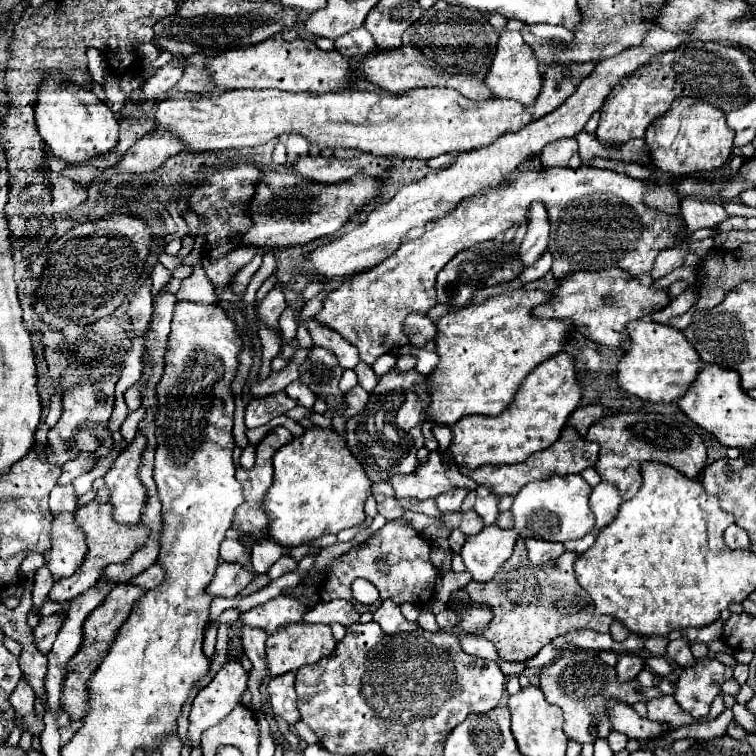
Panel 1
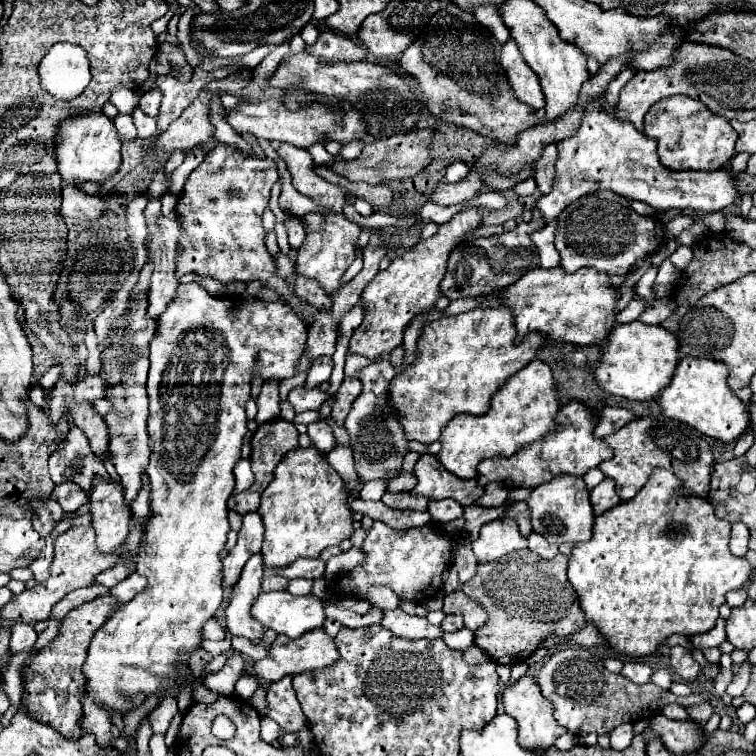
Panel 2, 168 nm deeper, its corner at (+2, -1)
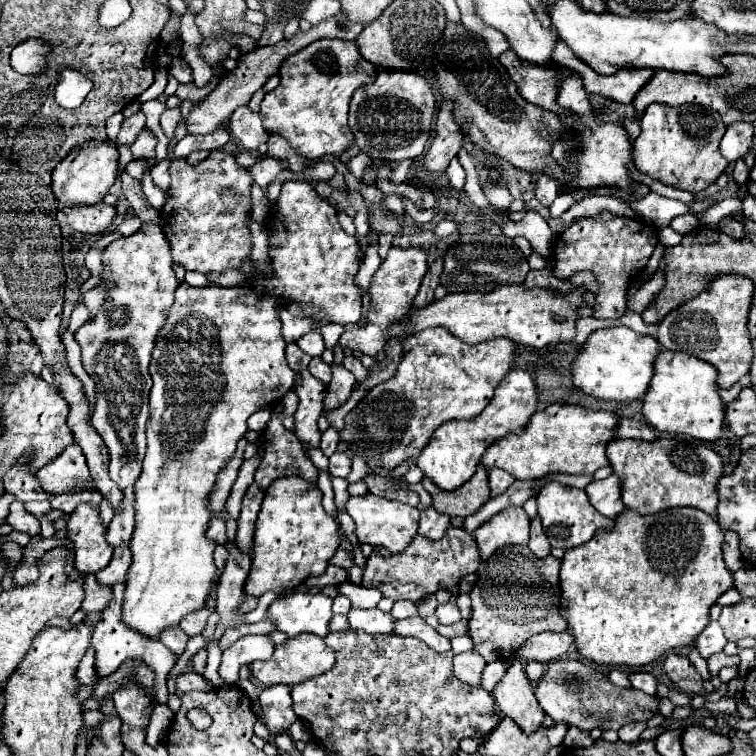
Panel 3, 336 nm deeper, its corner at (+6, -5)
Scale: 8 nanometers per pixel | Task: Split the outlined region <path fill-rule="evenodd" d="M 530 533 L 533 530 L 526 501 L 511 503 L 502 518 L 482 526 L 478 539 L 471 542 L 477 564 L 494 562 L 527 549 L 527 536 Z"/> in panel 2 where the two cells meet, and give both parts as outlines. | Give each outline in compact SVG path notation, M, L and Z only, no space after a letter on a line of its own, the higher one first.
M526 501L513 502L506 508L503 518L514 520L516 522L521 536L527 538L530 533L533 533L530 523L530 509Z
M502 517L482 526L471 547L477 564L485 564L527 549L527 538L521 536L514 520Z

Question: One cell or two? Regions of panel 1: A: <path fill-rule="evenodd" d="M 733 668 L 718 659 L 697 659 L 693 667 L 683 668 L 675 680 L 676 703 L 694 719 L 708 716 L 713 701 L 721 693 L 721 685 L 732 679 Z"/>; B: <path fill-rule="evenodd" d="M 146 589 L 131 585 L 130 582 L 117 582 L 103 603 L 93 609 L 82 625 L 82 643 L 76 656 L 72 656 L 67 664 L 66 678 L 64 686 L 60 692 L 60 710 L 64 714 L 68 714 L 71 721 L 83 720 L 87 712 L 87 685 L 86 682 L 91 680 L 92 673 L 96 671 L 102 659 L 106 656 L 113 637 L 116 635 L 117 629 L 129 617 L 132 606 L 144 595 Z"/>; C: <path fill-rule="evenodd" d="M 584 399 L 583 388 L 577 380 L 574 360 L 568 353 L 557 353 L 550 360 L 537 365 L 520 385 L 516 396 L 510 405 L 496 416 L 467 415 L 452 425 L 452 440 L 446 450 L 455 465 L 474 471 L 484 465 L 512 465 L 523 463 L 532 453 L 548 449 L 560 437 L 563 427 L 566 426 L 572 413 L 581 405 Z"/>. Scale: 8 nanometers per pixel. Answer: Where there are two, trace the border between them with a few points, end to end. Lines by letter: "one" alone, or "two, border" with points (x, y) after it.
A: one
B: one
C: one

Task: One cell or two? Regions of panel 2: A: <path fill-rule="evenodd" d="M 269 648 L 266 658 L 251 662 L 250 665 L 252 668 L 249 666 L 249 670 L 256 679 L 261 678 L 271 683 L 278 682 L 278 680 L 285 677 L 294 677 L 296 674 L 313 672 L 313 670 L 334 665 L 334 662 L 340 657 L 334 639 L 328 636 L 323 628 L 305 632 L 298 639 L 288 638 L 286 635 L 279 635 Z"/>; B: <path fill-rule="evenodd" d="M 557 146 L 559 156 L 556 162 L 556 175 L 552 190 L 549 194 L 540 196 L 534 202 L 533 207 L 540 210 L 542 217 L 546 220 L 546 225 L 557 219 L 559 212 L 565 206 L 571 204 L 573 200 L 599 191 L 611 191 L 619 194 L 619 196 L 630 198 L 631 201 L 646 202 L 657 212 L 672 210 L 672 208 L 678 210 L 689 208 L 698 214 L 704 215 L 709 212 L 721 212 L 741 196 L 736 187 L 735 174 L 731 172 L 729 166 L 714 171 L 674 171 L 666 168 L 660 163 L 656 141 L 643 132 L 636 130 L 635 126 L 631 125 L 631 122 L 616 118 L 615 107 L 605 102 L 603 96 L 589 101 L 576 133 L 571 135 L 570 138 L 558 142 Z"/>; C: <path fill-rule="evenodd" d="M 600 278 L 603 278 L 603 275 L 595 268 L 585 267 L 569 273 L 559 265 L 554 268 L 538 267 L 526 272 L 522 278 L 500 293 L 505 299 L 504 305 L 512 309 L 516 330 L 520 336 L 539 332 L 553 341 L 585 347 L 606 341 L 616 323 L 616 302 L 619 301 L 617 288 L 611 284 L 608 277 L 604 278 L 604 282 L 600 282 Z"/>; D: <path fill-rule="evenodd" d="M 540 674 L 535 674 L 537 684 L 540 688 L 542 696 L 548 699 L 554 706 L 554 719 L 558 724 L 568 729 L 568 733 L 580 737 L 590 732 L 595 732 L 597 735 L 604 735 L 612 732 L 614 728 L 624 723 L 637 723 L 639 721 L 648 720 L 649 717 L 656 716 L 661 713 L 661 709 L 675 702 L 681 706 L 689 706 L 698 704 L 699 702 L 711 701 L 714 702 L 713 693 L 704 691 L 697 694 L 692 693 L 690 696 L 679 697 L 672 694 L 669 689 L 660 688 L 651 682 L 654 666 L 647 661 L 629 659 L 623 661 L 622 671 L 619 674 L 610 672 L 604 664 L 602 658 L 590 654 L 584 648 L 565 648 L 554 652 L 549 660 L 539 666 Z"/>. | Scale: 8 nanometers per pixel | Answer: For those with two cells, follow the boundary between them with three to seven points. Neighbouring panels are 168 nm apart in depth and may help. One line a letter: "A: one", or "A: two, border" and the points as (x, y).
A: one
B: one
C: one
D: two, border (620, 675), (639, 684), (650, 681)

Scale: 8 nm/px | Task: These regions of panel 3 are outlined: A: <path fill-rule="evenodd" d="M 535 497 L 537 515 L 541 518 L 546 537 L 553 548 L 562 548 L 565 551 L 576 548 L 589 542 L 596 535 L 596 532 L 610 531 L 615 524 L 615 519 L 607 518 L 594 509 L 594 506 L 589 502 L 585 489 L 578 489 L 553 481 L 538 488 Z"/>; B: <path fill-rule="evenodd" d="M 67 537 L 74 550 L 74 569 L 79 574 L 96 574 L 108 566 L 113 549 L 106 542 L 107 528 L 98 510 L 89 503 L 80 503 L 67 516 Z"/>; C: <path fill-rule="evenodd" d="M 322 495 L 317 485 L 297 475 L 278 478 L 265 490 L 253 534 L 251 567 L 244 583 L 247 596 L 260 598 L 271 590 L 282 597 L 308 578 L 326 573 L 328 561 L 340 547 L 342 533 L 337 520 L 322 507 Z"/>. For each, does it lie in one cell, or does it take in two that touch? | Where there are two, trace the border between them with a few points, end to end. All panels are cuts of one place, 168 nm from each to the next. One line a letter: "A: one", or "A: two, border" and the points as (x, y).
A: one
B: one
C: one

